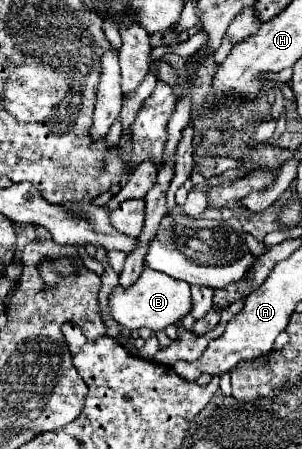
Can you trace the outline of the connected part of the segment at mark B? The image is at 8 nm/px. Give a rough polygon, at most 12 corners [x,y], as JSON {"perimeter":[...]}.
{"perimeter":[[144,268],[110,296],[122,328],[164,330],[192,310],[190,284]]}

